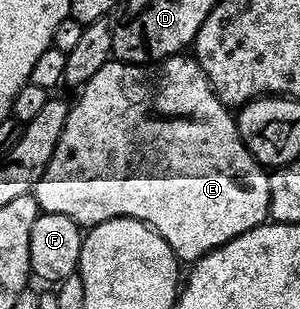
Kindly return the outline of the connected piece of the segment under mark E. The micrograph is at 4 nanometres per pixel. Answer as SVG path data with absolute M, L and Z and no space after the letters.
M195 56L166 57L150 65L131 65L128 61L113 59L106 62L102 71L98 71L94 79L86 82L79 93L80 98L76 102L74 100L71 102L66 127L62 127L62 139L58 139L58 147L54 147L54 155L46 171L38 179L34 190L36 204L43 212L70 215L70 219L74 219L82 227L91 227L115 217L132 217L136 221L145 221L154 232L162 235L162 239L166 239L166 243L170 243L177 258L184 263L195 263L199 257L206 256L211 249L217 249L230 239L263 225L269 220L270 187L265 166L254 160L251 151L244 145L236 126L235 116L224 117L226 106L220 102L218 95L210 87Z

